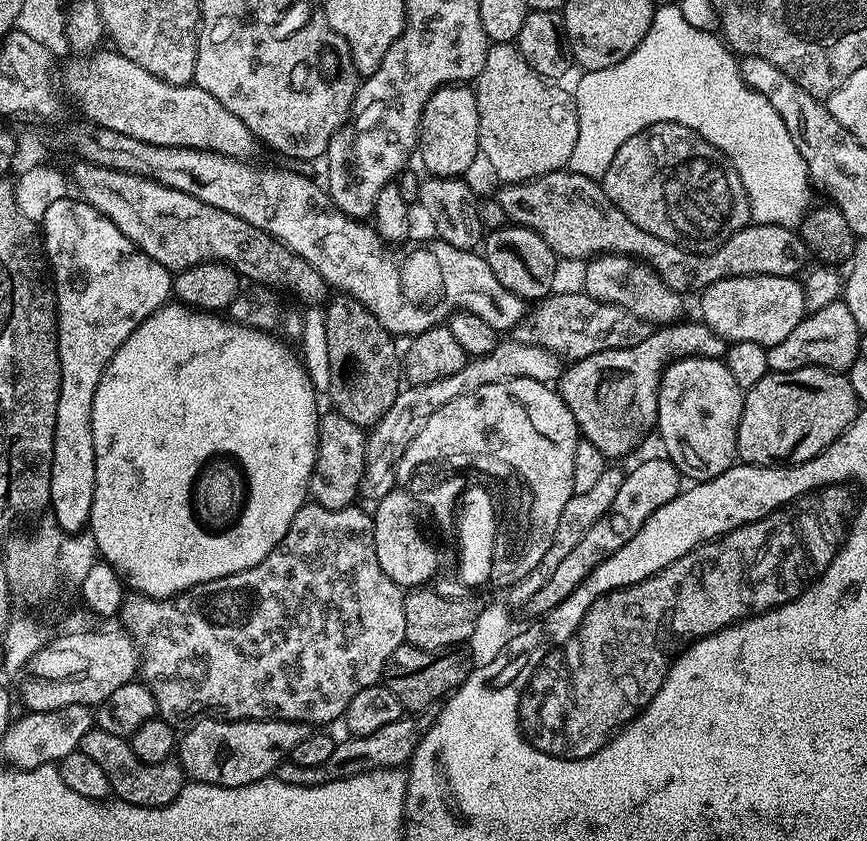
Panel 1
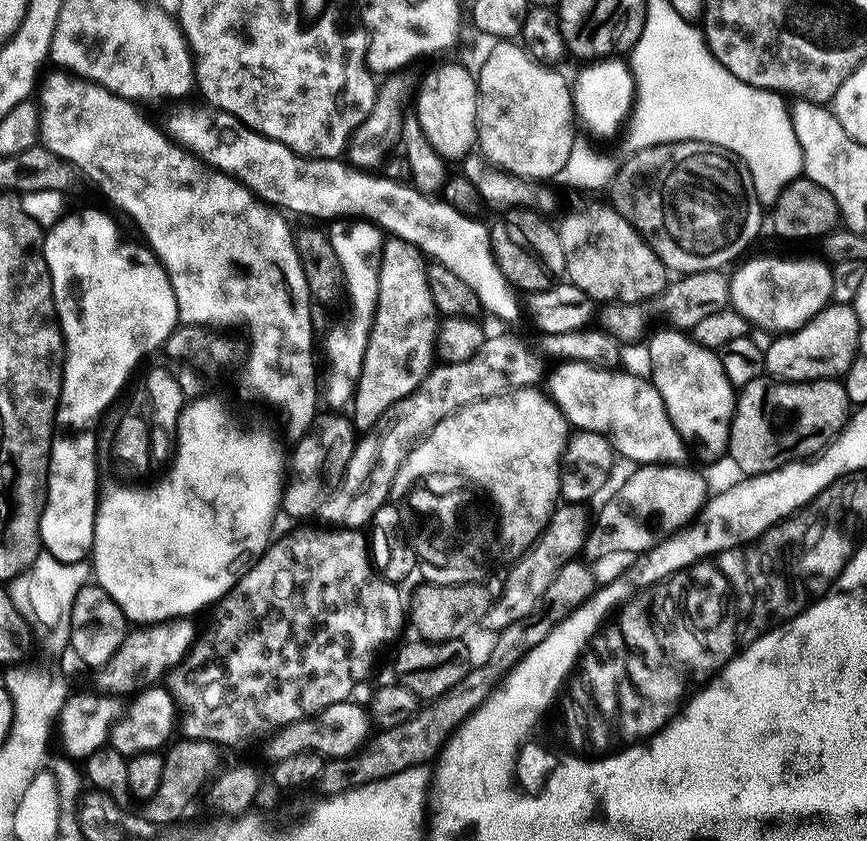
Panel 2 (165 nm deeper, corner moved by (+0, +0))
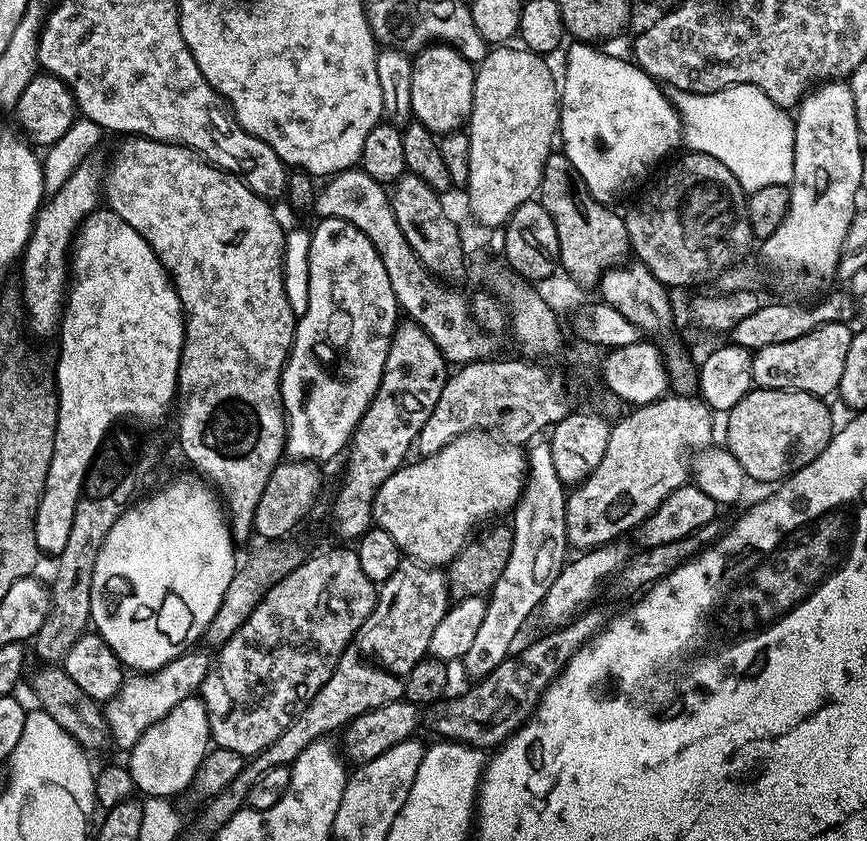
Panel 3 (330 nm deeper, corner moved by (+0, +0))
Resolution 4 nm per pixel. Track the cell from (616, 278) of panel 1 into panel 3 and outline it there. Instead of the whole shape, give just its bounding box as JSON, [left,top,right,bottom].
[538,151,630,290]

